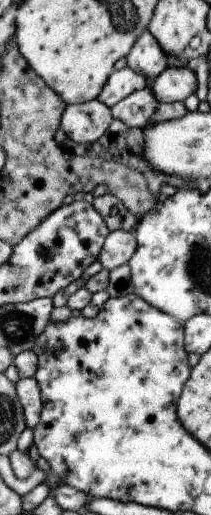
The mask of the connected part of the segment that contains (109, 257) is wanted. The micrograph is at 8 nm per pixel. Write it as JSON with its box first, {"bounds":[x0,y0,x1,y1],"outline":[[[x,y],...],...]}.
{"bounds":[97,230,135,271],"outline":[[[112,230],[104,238],[97,260],[100,265],[110,271],[126,264],[135,252],[135,235],[132,231]]]}

